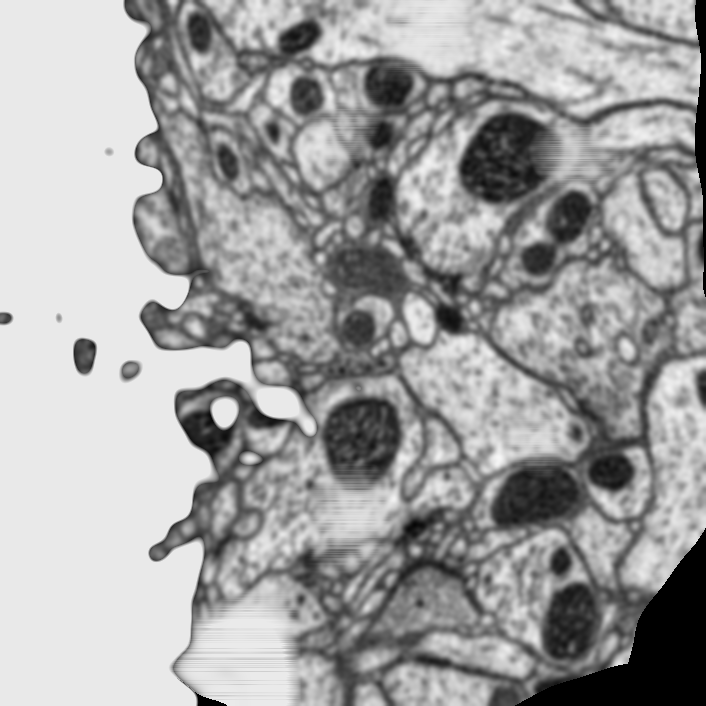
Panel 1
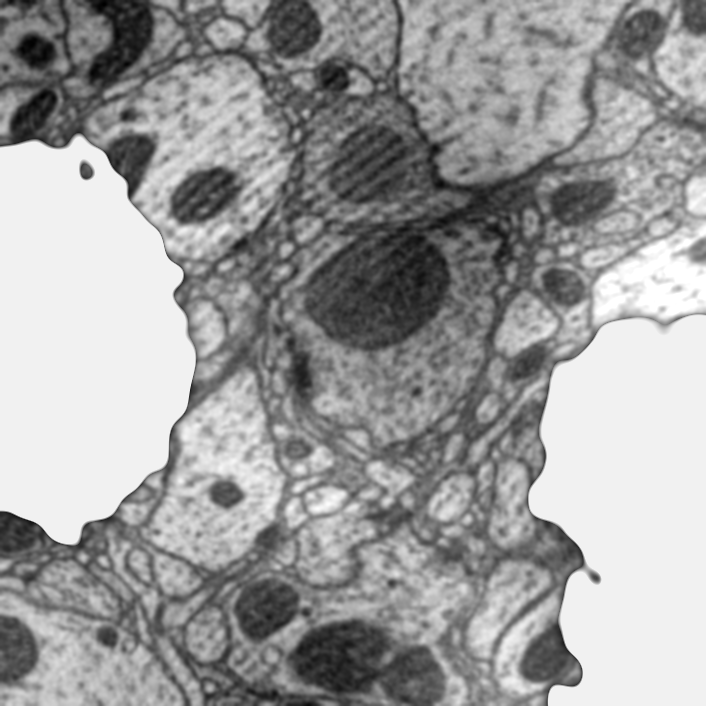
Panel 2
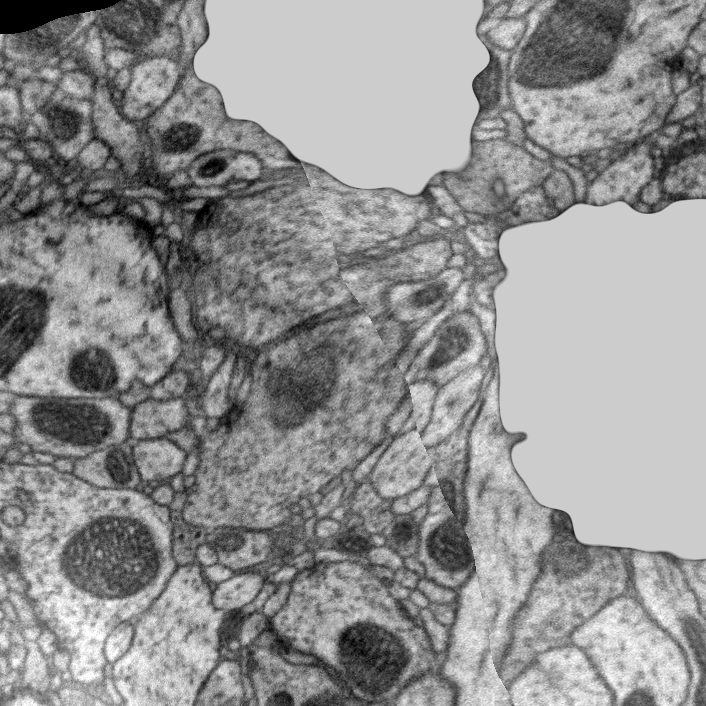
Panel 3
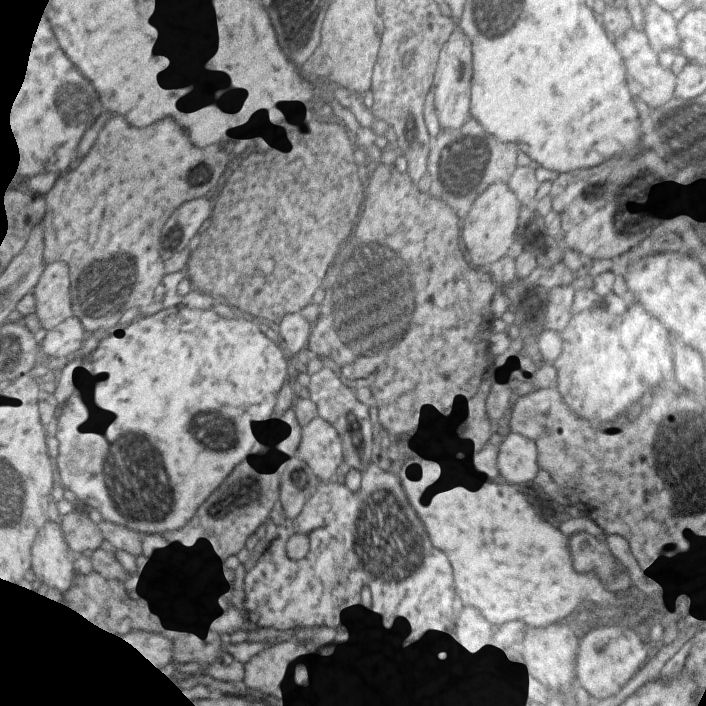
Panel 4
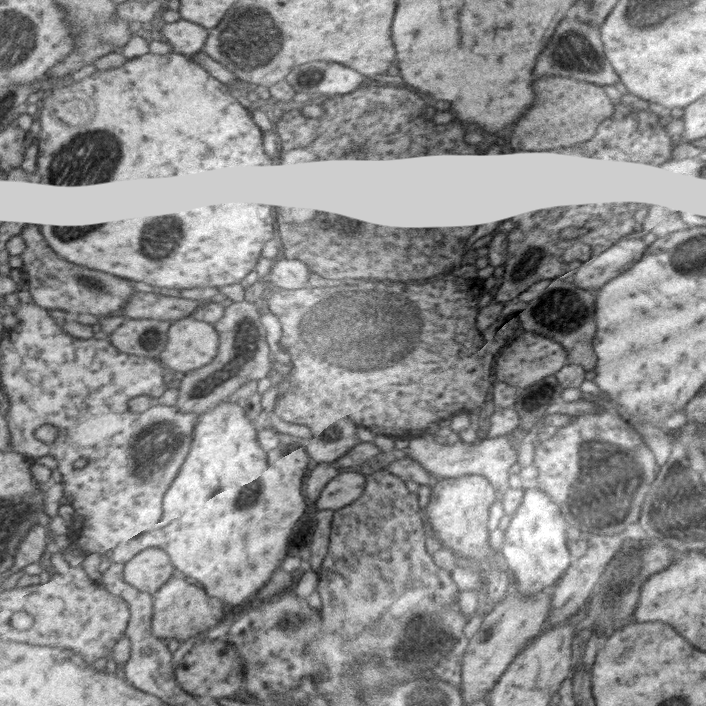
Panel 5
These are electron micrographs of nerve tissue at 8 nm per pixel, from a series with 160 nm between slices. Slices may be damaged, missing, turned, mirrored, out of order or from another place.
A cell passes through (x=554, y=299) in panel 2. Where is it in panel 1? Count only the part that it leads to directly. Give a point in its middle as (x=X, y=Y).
(x=275, y=133)

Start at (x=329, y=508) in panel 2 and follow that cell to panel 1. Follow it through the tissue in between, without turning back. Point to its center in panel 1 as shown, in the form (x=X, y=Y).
(x=420, y=318)

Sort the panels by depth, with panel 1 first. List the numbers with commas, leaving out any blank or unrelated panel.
1, 3, 4, 5, 2

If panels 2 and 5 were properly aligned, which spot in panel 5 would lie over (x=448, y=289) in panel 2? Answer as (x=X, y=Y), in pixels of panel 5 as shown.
(x=423, y=336)

